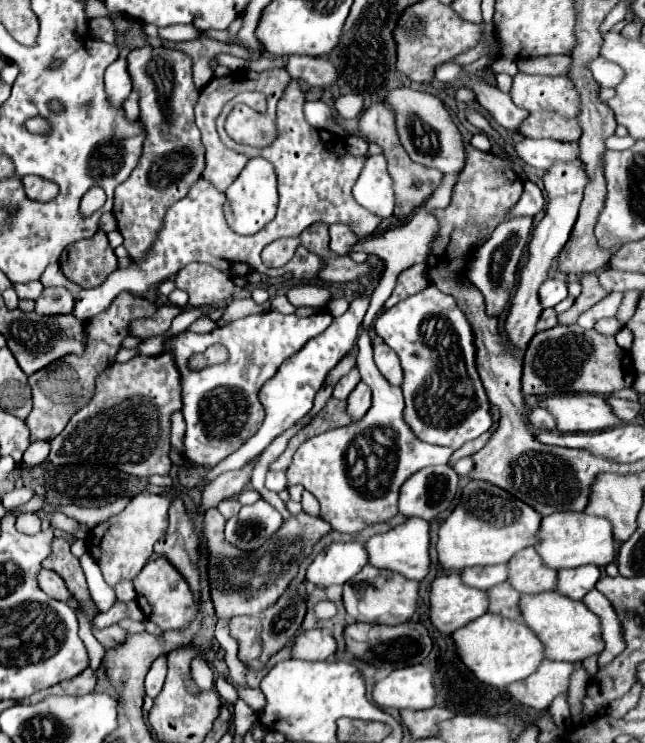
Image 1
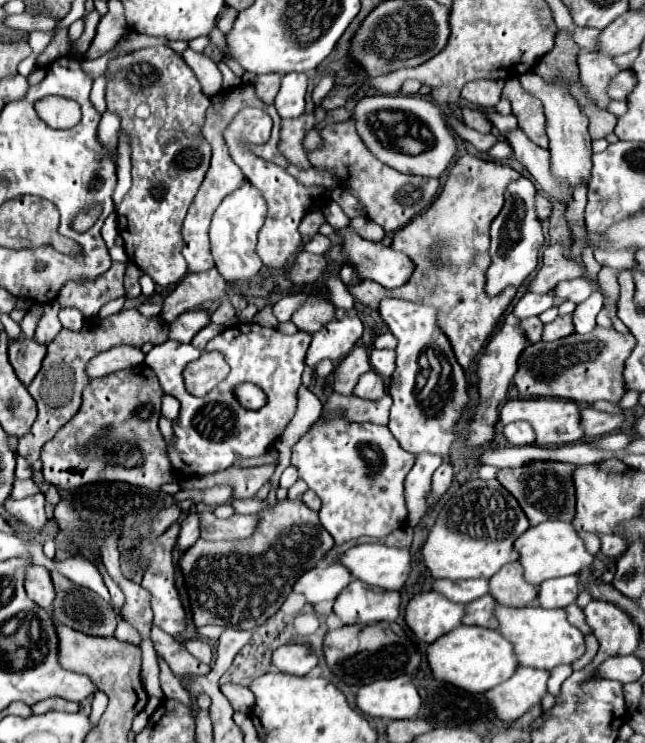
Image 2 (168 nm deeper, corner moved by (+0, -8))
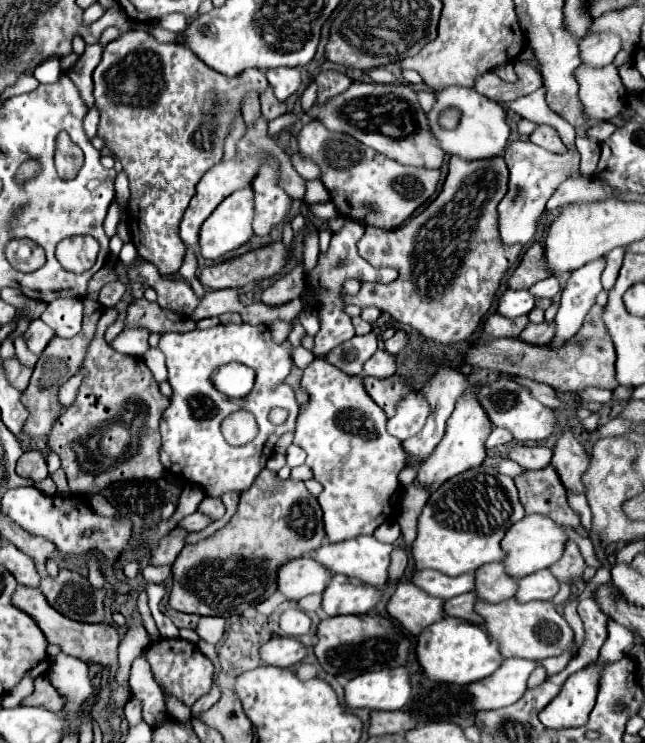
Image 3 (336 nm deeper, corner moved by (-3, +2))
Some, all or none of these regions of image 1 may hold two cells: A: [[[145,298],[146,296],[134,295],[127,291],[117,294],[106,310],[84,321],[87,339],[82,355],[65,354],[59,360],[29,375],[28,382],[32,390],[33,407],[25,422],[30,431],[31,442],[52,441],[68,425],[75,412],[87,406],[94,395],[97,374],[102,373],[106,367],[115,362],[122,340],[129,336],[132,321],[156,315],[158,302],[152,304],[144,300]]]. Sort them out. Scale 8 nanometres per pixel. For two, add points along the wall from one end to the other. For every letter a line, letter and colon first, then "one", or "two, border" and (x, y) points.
A: one

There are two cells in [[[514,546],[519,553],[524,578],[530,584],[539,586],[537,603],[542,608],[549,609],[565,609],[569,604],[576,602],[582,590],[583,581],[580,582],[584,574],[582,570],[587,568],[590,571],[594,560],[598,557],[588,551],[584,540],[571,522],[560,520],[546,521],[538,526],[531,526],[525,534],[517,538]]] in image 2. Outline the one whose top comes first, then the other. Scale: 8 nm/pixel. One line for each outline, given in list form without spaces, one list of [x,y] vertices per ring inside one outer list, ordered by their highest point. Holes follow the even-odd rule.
[[[560,520],[546,521],[538,526],[531,526],[525,534],[517,538],[514,546],[519,553],[524,578],[534,586],[539,586],[550,578],[582,575],[584,568],[587,568],[588,571],[591,570],[594,560],[598,557],[588,551],[584,540],[571,522],[561,522]]]
[[[574,574],[566,577],[550,578],[539,585],[537,603],[542,608],[565,609],[576,602],[582,590],[582,575]]]

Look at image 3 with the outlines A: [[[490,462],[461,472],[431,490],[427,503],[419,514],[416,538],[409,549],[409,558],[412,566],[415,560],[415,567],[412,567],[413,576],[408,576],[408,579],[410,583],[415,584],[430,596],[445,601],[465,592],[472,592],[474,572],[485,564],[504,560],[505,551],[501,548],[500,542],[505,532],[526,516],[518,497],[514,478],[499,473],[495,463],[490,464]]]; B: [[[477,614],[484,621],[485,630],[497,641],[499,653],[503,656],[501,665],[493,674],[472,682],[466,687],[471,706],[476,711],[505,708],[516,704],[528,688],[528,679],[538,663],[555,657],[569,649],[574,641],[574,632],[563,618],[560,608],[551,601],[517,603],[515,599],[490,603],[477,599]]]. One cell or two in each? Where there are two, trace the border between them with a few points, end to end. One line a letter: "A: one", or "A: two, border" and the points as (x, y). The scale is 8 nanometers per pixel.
A: two, border (413, 571), (431, 568), (449, 575), (473, 573)
B: two, border (503, 659), (505, 657), (520, 657), (538, 662)

